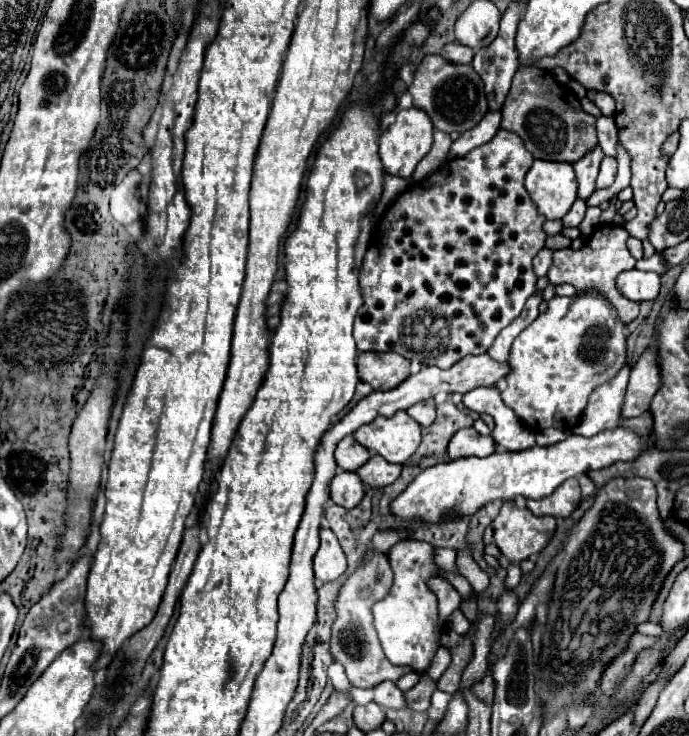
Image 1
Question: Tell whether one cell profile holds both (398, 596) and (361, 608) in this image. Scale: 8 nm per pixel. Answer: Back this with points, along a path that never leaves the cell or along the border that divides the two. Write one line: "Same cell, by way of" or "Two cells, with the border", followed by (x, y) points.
Two cells, with the border (387, 553), (393, 570), (393, 584), (387, 596), (373, 605), (373, 621), (386, 658), (392, 664), (412, 667), (413, 671)

